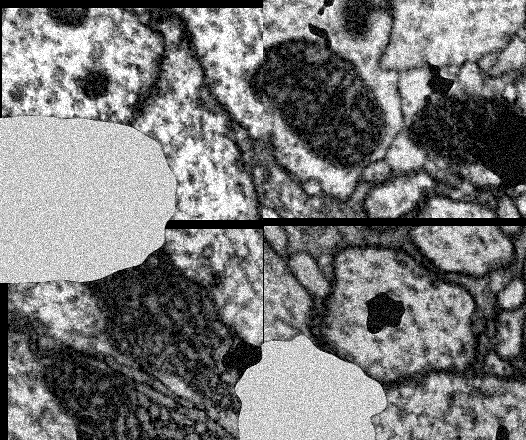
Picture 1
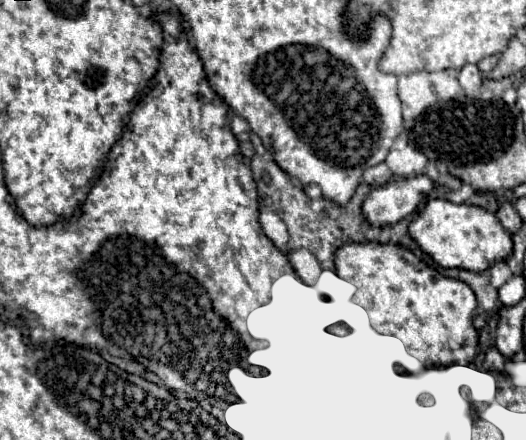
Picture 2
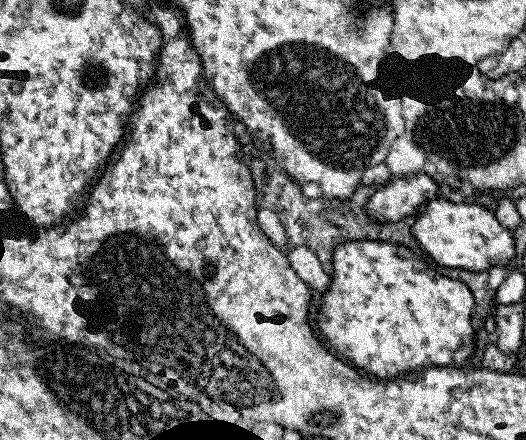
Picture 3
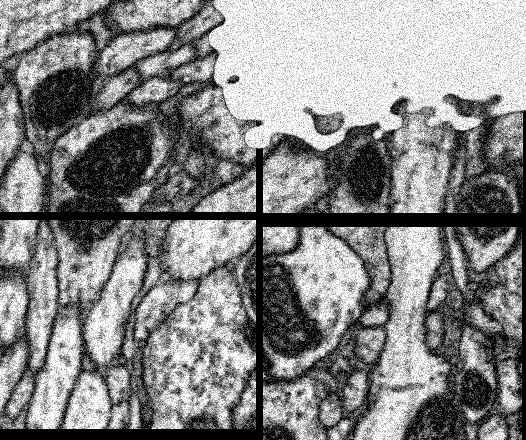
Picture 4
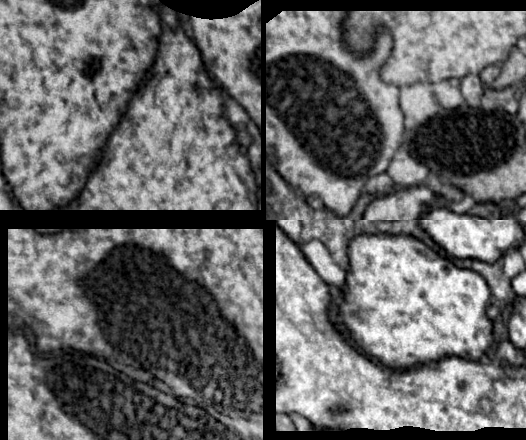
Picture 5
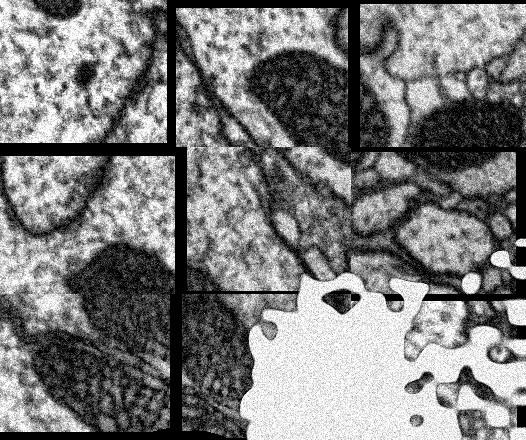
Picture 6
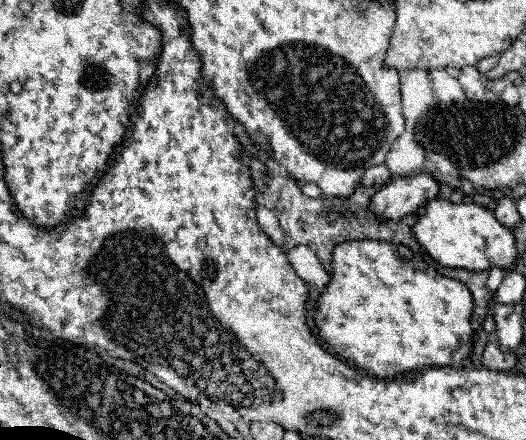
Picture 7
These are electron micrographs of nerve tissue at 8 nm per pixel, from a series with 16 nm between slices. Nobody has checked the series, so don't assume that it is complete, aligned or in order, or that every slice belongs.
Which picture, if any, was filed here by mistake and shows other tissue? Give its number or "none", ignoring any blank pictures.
4

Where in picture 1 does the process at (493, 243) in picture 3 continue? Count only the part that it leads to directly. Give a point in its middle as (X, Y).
(466, 241)

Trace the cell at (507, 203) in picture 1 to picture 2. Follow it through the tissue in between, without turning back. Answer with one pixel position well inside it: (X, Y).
(509, 218)

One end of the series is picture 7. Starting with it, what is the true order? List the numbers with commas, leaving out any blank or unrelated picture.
7, 3, 1, 2, 5, 6

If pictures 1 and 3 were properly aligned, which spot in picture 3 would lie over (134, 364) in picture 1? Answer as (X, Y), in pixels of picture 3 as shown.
(127, 356)

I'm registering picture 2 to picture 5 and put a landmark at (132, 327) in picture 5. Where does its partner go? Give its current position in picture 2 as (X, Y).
(124, 319)

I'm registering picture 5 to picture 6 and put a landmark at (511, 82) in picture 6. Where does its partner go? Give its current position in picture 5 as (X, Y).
(505, 88)

